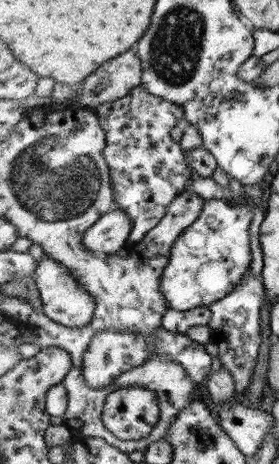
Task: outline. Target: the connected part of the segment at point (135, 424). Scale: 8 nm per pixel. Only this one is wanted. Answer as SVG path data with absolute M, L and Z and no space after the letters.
M127 387L111 393L104 415L107 428L124 441L143 440L162 418L159 395L143 387Z

